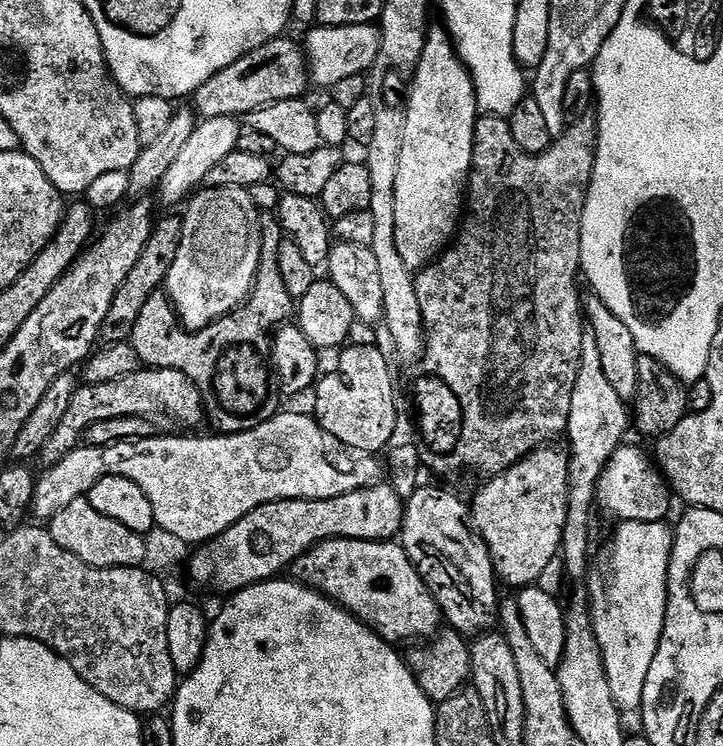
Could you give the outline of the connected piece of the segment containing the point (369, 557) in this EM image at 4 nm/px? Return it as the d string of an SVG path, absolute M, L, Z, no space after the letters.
M354 538L324 540L302 553L292 563L290 572L299 583L323 592L347 608L383 640L424 642L441 631L439 602L400 542Z

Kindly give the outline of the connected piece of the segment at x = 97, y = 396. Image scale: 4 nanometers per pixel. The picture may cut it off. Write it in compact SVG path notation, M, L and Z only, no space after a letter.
M139 368L128 375L119 376L110 382L81 385L76 389L68 410L60 424L42 445L38 455L43 467L56 465L79 447L83 434L91 424L108 421L116 417L144 417L161 429L174 432L195 431L205 421L206 400L201 394L199 383L183 370L164 368Z

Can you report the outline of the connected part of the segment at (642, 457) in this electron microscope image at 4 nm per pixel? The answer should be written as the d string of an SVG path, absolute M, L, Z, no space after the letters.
M622 444L604 467L598 482L597 503L621 521L665 521L674 496L659 465L636 446Z

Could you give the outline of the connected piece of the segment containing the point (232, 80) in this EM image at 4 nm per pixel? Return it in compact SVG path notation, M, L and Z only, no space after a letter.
M289 38L271 40L258 50L238 58L226 70L214 74L194 93L194 111L201 121L210 122L214 118L244 118L249 112L257 111L280 100L299 100L310 88L308 58L303 47L300 48Z

